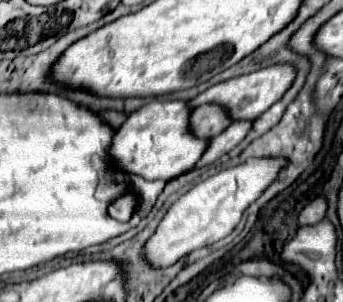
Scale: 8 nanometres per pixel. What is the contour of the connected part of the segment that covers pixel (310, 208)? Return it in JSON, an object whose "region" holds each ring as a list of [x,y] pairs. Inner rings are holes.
{"region":[[[315,198],[311,200],[301,212],[299,212],[299,226],[307,226],[307,224],[317,224],[325,218],[325,210],[327,210],[327,202],[325,198]]]}

